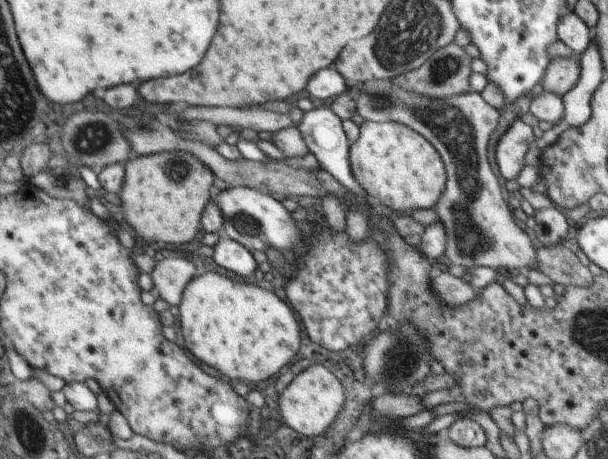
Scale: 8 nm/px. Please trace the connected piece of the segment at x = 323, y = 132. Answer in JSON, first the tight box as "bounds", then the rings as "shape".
{"bounds":[297,106,366,196],"shape":[[[321,106],[319,108],[313,107],[313,109],[304,112],[302,115],[302,121],[297,125],[308,150],[315,155],[321,164],[321,168],[330,172],[339,183],[341,183],[347,190],[350,190],[354,194],[359,196],[365,196],[366,192],[363,187],[355,181],[350,169],[350,142],[345,136],[345,131],[342,127],[342,120],[333,113],[330,107]]]}

